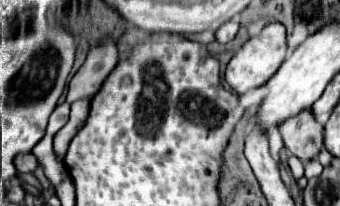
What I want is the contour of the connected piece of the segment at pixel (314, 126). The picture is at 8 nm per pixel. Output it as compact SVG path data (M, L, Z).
M311 109L293 115L279 125L285 147L301 161L309 161L319 155L323 147L323 125L311 115Z

